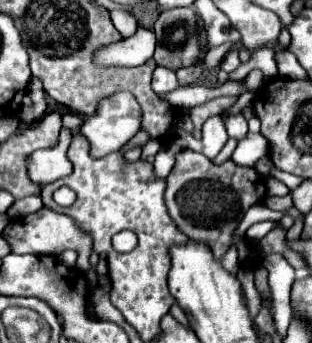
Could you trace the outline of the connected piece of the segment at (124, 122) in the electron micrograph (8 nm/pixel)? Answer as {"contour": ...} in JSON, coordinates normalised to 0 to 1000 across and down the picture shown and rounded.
{"contour":[[[385,265],[346,289],[327,289],[314,329],[263,364],[263,394],[288,417],[301,464],[385,440],[449,376],[455,324],[429,277]]]}

